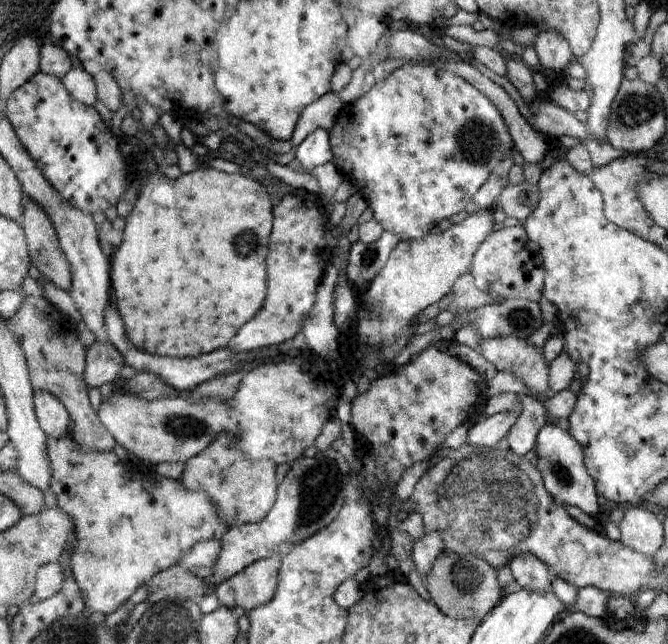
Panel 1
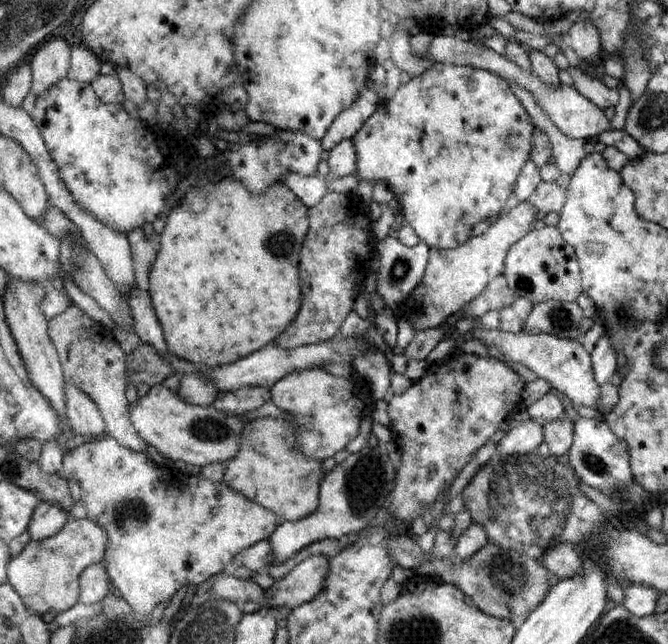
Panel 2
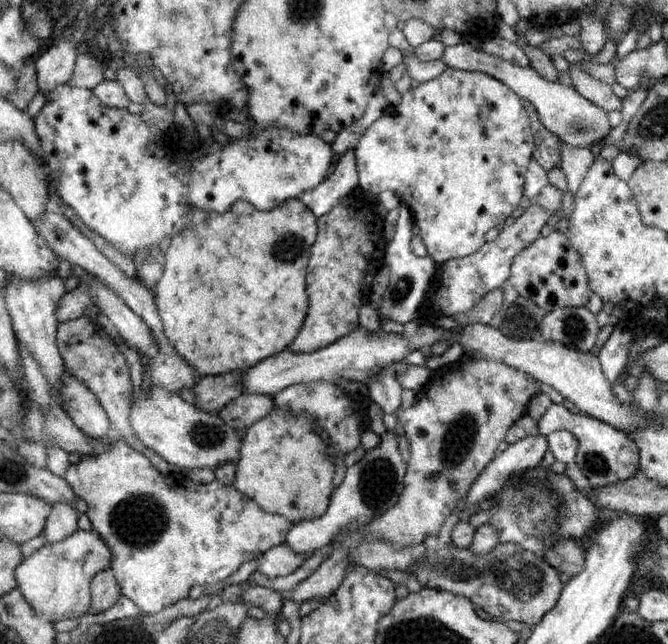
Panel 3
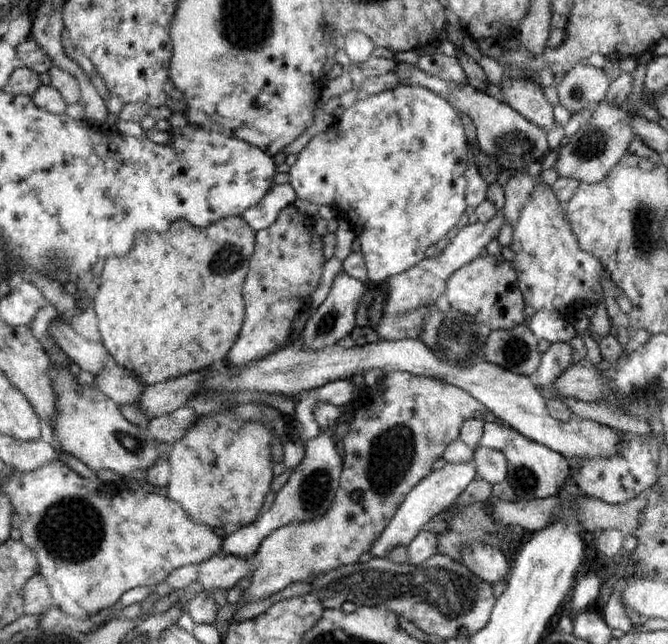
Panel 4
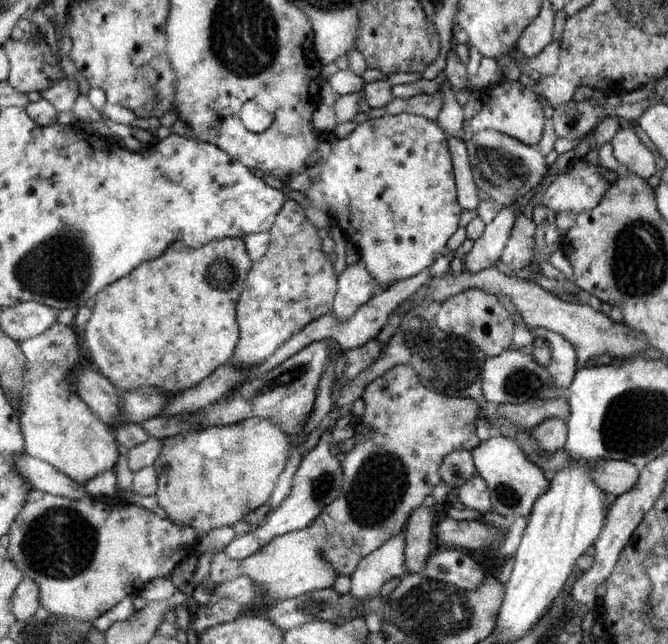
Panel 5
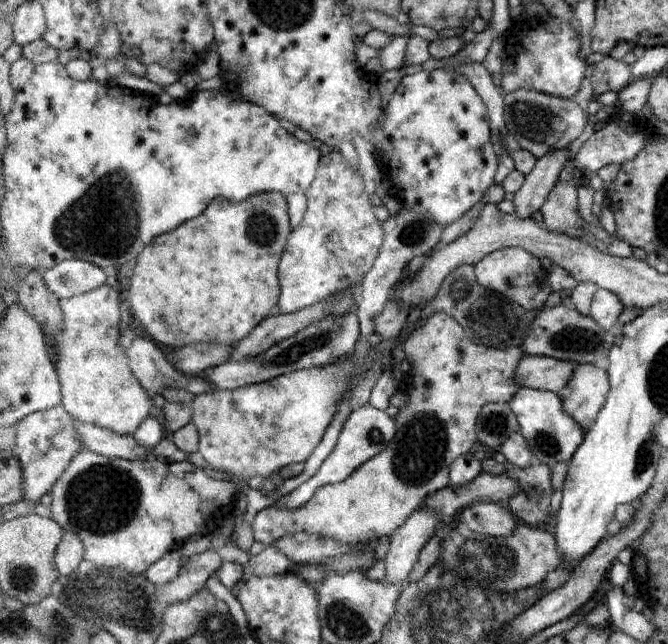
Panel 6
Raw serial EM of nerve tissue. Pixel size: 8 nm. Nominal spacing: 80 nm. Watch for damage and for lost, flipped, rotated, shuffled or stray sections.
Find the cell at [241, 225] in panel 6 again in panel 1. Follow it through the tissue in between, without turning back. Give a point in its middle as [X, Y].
[192, 270]

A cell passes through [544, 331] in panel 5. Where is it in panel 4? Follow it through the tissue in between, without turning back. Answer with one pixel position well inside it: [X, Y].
[558, 356]

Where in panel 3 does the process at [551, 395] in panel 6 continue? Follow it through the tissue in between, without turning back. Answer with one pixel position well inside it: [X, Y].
[607, 455]

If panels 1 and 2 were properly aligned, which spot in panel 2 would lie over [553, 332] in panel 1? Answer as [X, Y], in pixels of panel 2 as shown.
[587, 331]

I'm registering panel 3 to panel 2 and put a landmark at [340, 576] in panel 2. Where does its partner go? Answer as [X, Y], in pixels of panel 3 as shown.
[347, 583]

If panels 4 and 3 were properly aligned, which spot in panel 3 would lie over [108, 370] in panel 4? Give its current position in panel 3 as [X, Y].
[175, 360]

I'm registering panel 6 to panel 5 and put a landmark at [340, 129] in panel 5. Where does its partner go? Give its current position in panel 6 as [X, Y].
[377, 84]

